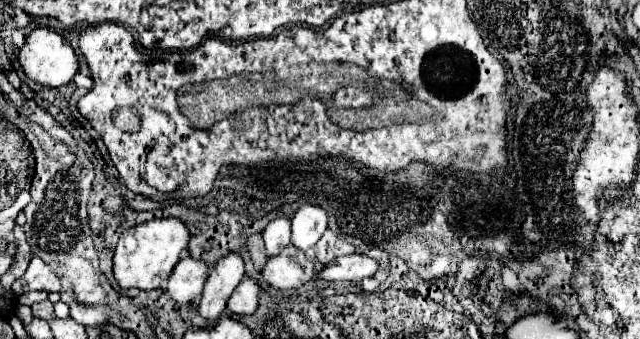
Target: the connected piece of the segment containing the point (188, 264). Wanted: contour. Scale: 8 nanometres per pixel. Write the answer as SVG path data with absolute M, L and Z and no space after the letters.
M185 256L177 262L177 266L169 276L167 294L177 304L189 304L201 294L207 276L209 276L209 268L205 266L205 262Z

